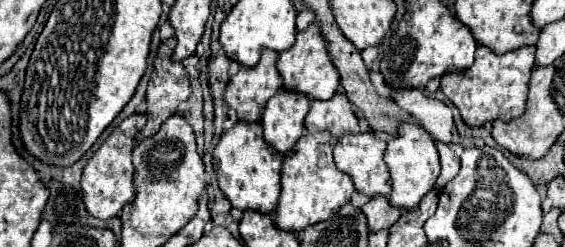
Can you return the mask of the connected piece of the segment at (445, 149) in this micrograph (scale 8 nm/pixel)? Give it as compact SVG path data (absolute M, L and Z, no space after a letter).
M436 141L436 147L438 147L438 153L440 153L440 163L442 163L442 171L440 171L440 177L436 181L436 187L442 189L458 173L460 159L458 159L458 155L446 143Z

